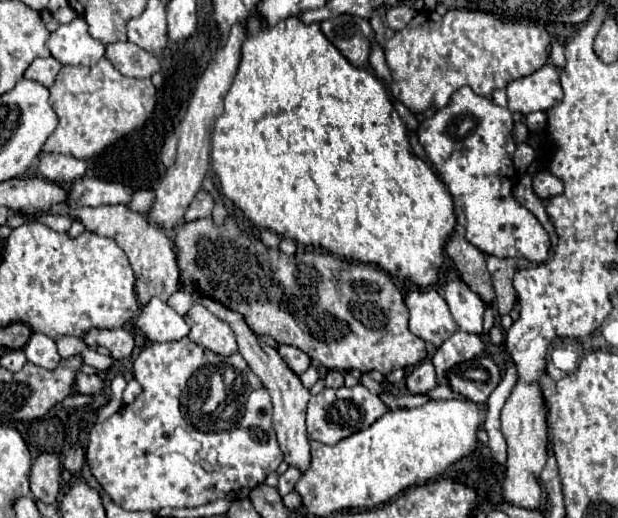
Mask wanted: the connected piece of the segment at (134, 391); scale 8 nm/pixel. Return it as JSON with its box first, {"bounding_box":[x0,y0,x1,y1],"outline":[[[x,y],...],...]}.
{"bounding_box":[123,379,141,405],"outline":[[[131,379],[131,381],[127,383],[125,393],[123,393],[123,403],[125,403],[125,405],[133,403],[133,401],[139,397],[139,393],[141,393],[141,385],[139,385],[135,379]]]}

